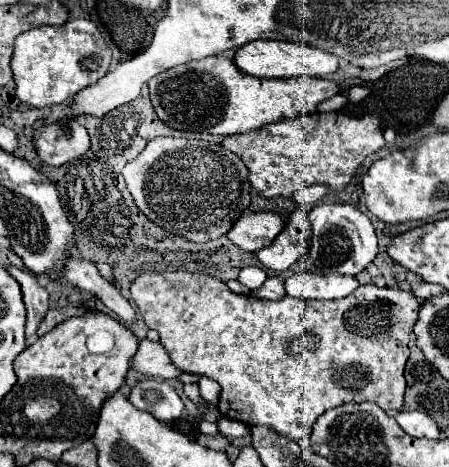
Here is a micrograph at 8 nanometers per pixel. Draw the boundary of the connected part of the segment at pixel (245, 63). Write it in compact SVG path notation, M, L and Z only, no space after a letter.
M251 41L237 49L233 57L241 73L253 77L285 79L285 77L327 77L339 67L339 59L333 53L321 51L317 47L299 43L299 41Z

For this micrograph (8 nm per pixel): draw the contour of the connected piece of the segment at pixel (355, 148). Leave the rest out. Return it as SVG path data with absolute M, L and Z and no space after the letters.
M343 113L299 115L289 121L267 125L259 131L231 135L223 139L223 147L233 151L249 167L251 185L267 199L293 195L313 183L325 183L333 191L341 191L353 177L355 169L373 153L385 147L379 117L347 117Z

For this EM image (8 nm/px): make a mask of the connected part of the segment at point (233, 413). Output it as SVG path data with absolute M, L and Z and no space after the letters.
M187 271L143 273L131 283L131 297L133 297L139 313L143 315L143 321L147 323L147 327L155 329L161 335L161 345L167 349L167 353L169 353L171 361L175 363L175 367L179 367L185 373L213 377L221 385L219 411L221 411L223 417L237 419L237 421L243 421L247 425L265 425L265 427L271 427L277 435L291 437L295 441L309 437L311 425L315 423L315 419L323 411L339 407L343 403L371 401L371 403L379 405L383 411L401 409L403 393L405 393L405 387L407 387L405 377L403 377L403 369L405 369L405 363L409 359L407 343L413 335L413 325L419 319L419 307L425 303L425 299L419 299L413 293L407 293L407 291L401 291L401 289L391 289L391 287L377 287L377 285L359 285L351 295L347 295L343 299L337 299L337 301L317 301L317 299L303 301L303 299L291 299L289 295L285 295L279 301L265 301L265 299L257 299L253 295L237 295L221 279L215 279L207 273L187 273Z

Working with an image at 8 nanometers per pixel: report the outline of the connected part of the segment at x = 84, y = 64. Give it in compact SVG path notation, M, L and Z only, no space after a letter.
M69 19L67 23L59 27L39 27L39 29L21 33L15 39L15 53L11 59L11 69L13 69L13 79L17 85L17 97L23 103L29 103L31 107L47 107L47 105L63 103L65 99L73 97L81 89L95 85L107 73L109 63L111 63L111 49L107 47L95 23L89 19Z

